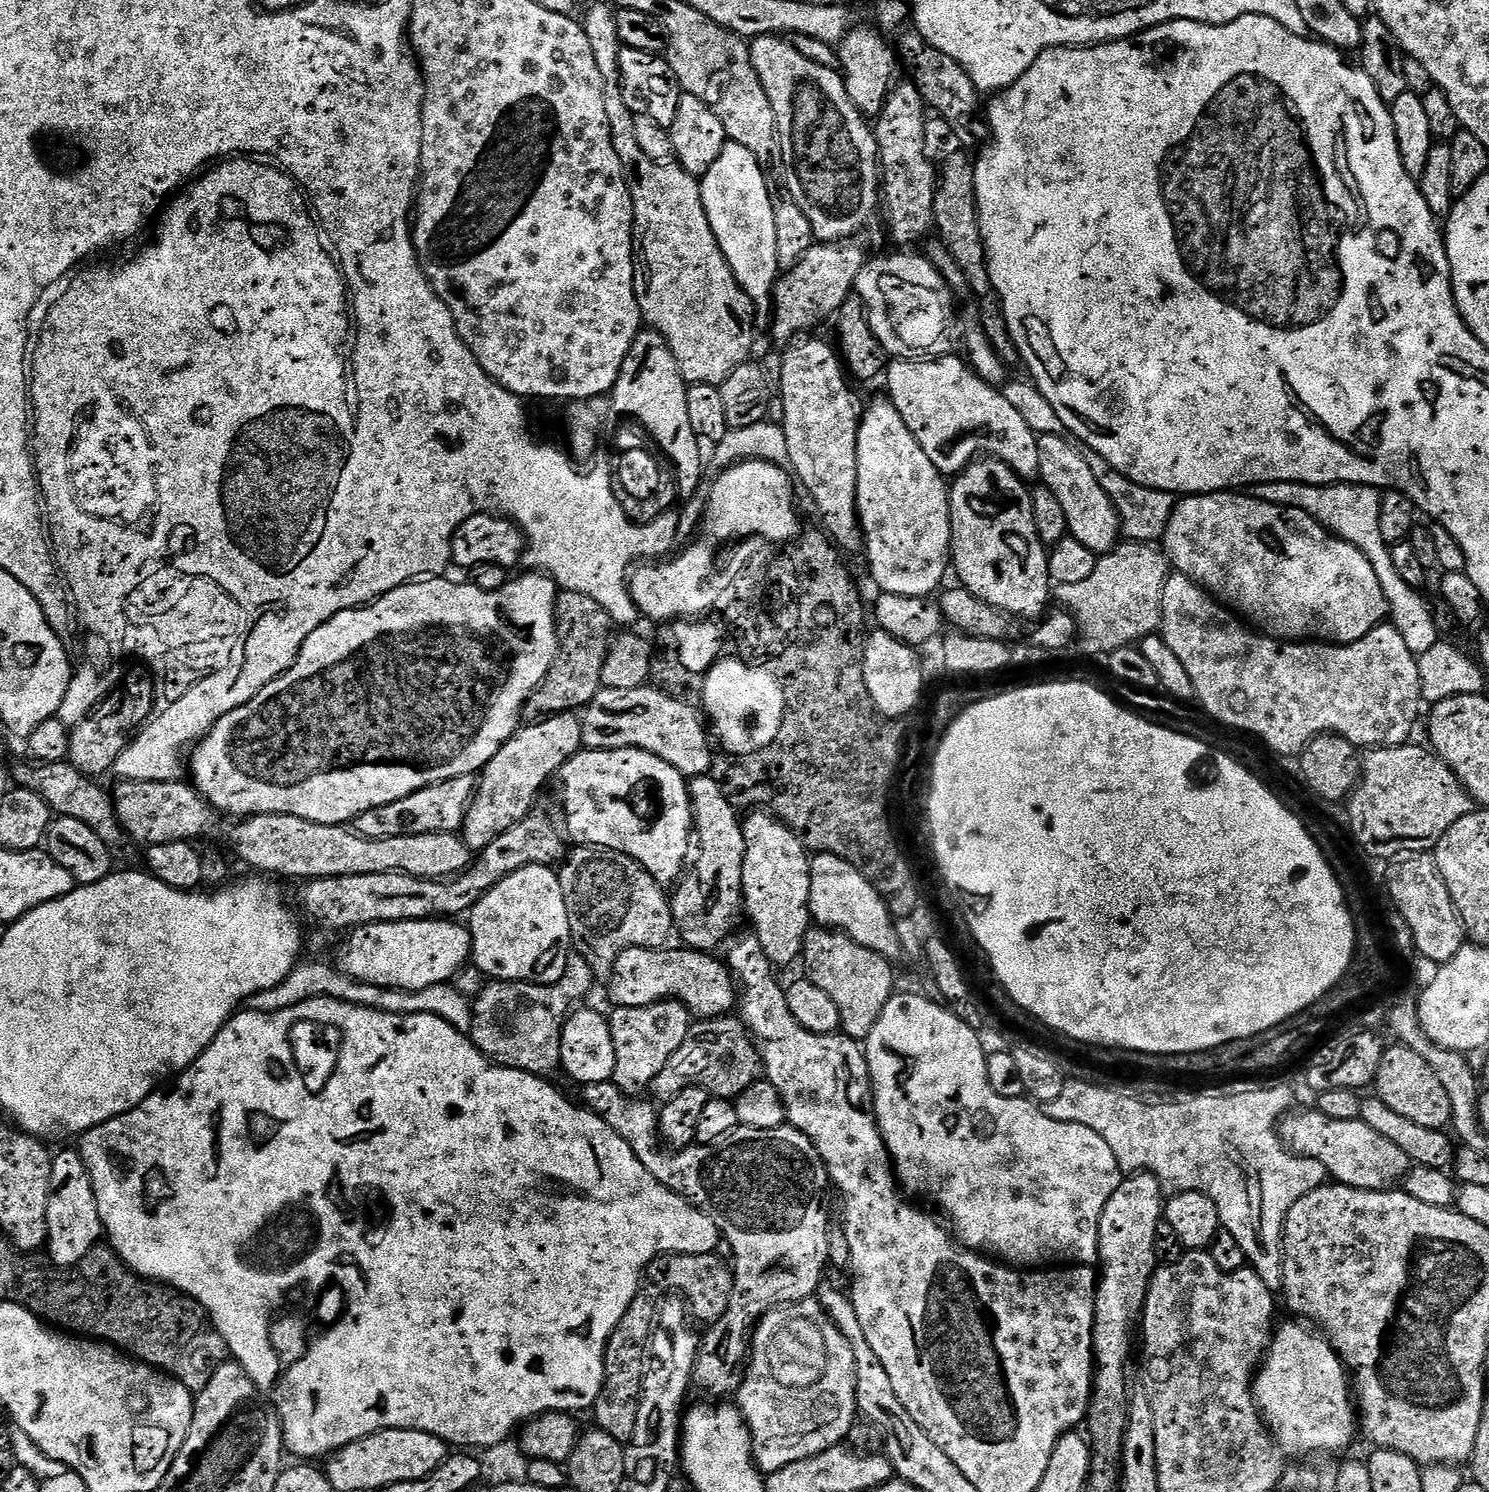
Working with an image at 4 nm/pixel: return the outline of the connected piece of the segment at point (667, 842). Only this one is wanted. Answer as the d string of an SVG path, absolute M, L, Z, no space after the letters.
M601 748L599 750L581 750L576 753L576 755L570 757L569 760L566 761L560 767L560 771L558 773L558 781L560 780L560 800L564 803L564 824L563 827L566 829L568 827L567 835L571 837L573 836L576 839L576 842L583 842L585 845L591 846L593 848L609 848L610 850L614 850L615 852L621 852L622 854L626 854L630 858L634 858L634 862L638 862L644 869L650 874L650 878L654 878L654 882L658 882L661 886L672 886L677 883L683 877L686 871L686 864L684 865L684 859L688 856L688 844L690 848L690 841L694 836L694 829L692 826L692 799L690 798L690 794L688 793L689 781L686 777L683 776L681 772L678 770L674 770L674 766L670 766L670 762L662 762L662 758L658 758L654 754L650 754L646 750L638 750L637 748Z

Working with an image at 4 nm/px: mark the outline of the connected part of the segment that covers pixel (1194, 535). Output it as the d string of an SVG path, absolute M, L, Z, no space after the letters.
M1232 490L1207 494L1188 494L1177 503L1176 509L1172 511L1170 522L1164 531L1162 548L1170 561L1171 567L1179 575L1188 576L1200 587L1208 589L1213 596L1223 601L1233 613L1243 617L1253 629L1259 630L1265 636L1275 636L1277 640L1289 642L1313 640L1333 644L1349 644L1350 642L1358 642L1358 638L1366 638L1366 634L1370 634L1370 630L1374 630L1379 624L1385 623L1389 619L1386 594L1382 594L1382 586L1378 583L1378 574L1374 574L1374 566L1370 566L1368 559L1353 544L1339 540L1338 537L1326 531L1317 520L1310 518L1310 514L1306 514L1297 508L1283 508L1277 504L1267 504L1261 500L1255 500L1251 494L1237 494Z

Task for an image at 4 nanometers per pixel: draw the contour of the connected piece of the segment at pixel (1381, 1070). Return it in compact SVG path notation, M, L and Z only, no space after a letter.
M1403 1046L1385 1047L1382 1062L1378 1066L1378 1074L1374 1081L1375 1095L1380 1097L1394 1114L1402 1114L1402 1118L1410 1118L1410 1122L1418 1122L1418 1126L1447 1129L1452 1123L1452 1102L1454 1097L1446 1094L1442 1082L1438 1082L1438 1074L1414 1050Z

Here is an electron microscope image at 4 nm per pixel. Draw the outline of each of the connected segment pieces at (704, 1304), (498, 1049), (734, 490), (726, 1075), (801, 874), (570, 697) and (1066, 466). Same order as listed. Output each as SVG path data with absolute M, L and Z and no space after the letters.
M715 1252L659 1256L648 1265L646 1276L654 1283L669 1288L672 1291L669 1293L679 1294L693 1321L701 1320L704 1326L711 1326L718 1322L718 1318L722 1318L722 1314L726 1314L726 1306L730 1302L732 1293L734 1272L729 1261L716 1256Z
M578 954L569 955L566 970L557 984L529 984L527 980L492 980L480 992L472 1004L472 1031L470 1039L483 1056L501 1068L517 1068L533 1072L535 1076L551 1077L552 1071L560 1068L562 1030L574 1005L592 988L594 977L586 958Z
M740 460L733 468L726 469L708 492L700 537L677 560L668 558L663 562L644 562L631 573L632 600L641 617L668 622L678 612L695 612L704 608L704 587L713 565L712 549L731 542L732 533L764 531L770 537L784 537L792 533L798 524L798 520L792 517L792 513L798 510L792 484L793 477L770 462Z
M700 1020L693 1023L686 1042L682 1042L682 1046L674 1050L674 1058L670 1058L666 1066L662 1066L662 1074L654 1078L650 1092L657 1101L663 1102L670 1099L675 1092L680 1092L693 1084L705 1088L709 1097L732 1100L742 1095L751 1084L761 1079L761 1076L760 1053L756 1051L755 1043L748 1029L744 1027L743 1020Z
M756 810L752 816L743 821L746 838L746 854L742 862L742 890L744 891L744 907L747 919L752 919L751 931L762 942L762 950L769 964L792 964L801 959L804 939L813 923L812 911L808 909L810 902L810 853L804 843L795 836L775 816L764 810Z
M561 591L556 598L556 638L559 651L550 673L552 692L537 690L524 705L523 719L535 722L555 716L558 712L576 712L587 708L602 687L602 666L606 662L608 645L613 636L614 625L610 614L606 614L606 610L602 610L594 598L586 598L586 594L577 592Z
M1041 436L1038 442L1038 460L1043 487L1054 490L1054 494L1058 497L1058 502L1061 503L1062 510L1066 514L1068 535L1078 538L1078 542L1082 542L1082 546L1090 546L1090 550L1094 550L1097 554L1112 551L1122 536L1120 515L1116 513L1114 502L1108 497L1106 490L1102 490L1102 486L1098 486L1098 478L1094 478L1094 470L1090 470L1090 466L1086 466L1086 462L1082 462L1082 454L1078 454L1078 450L1074 450L1074 446L1070 446L1070 442L1065 437Z

